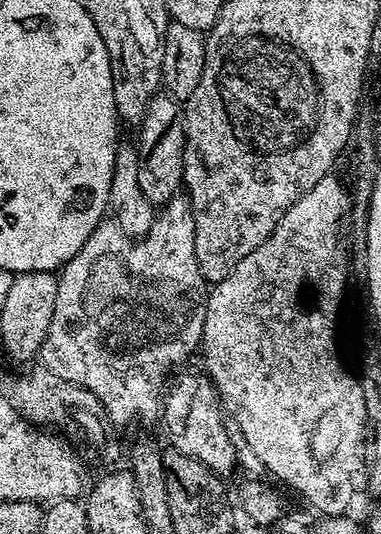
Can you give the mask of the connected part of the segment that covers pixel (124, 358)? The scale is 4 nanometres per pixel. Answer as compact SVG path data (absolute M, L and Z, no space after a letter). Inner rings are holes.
M177 196L170 199L159 207L158 213L152 219L152 227L145 238L133 241L115 220L105 220L99 222L90 232L86 244L77 252L68 263L59 271L56 280L56 295L54 296L54 310L50 316L50 328L44 337L44 343L38 355L42 366L62 379L80 385L84 389L92 391L101 400L103 408L109 421L113 424L128 424L136 420L154 420L161 417L164 407L166 385L172 378L177 368L183 367L184 361L200 350L200 337L204 331L204 321L206 320L206 304L210 293L209 283L204 281L202 272L198 268L198 256L194 248L194 212L192 211L192 201L186 196Z

